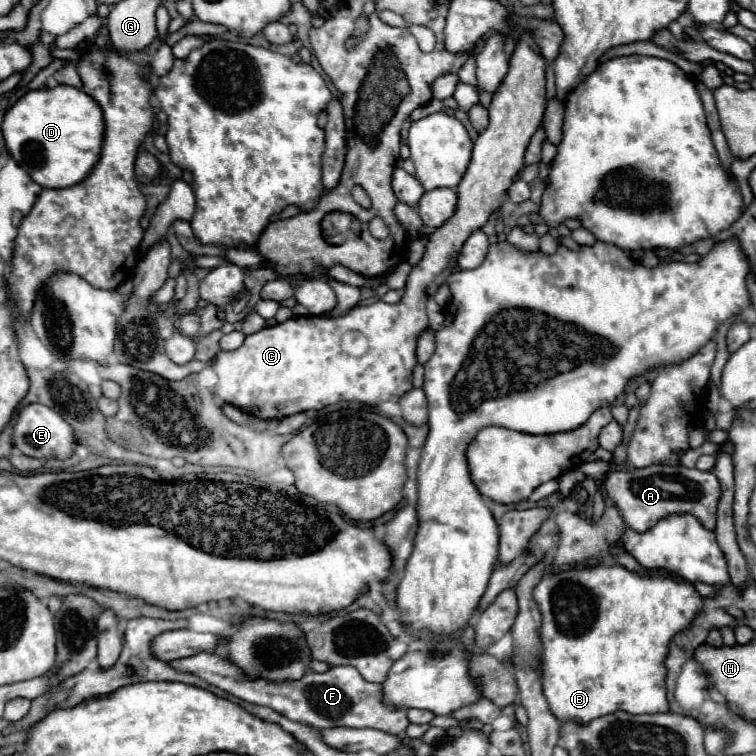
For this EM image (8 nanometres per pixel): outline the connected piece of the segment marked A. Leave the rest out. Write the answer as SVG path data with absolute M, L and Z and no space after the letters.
M647 466L641 470L611 470L603 478L607 498L619 508L621 518L635 532L647 532L653 524L667 514L687 512L703 522L705 528L715 528L715 512L721 496L719 482L713 472L689 470L685 466Z

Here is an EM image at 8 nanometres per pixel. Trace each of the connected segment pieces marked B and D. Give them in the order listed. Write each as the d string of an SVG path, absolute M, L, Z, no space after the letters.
M597 564L545 576L533 588L533 600L541 612L541 686L549 710L561 724L571 720L589 724L591 720L617 710L625 710L629 714L669 712L665 684L665 660L669 654L669 644L675 634L687 630L695 616L703 612L703 598L691 582L673 578L665 572L643 576L617 564Z
M73 86L27 92L11 106L3 120L5 146L11 158L43 188L67 188L79 184L93 168L101 152L103 116L91 96Z

